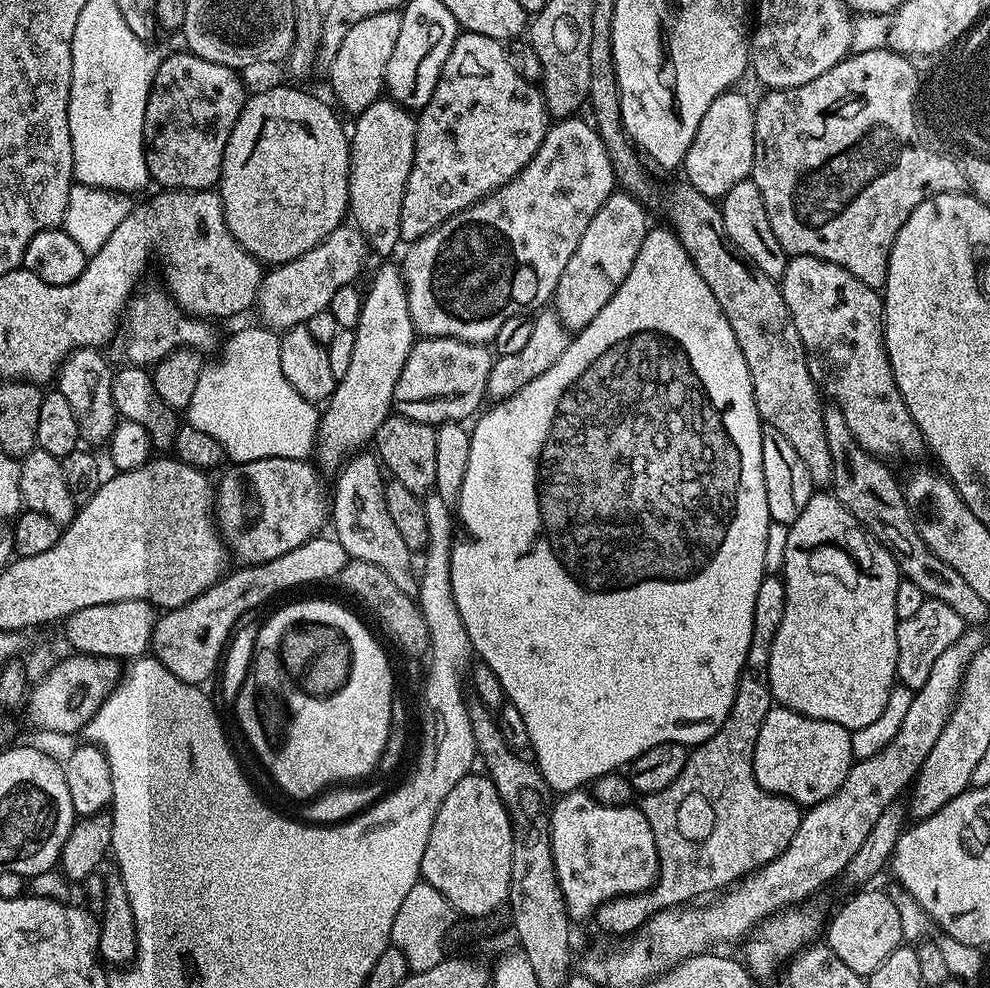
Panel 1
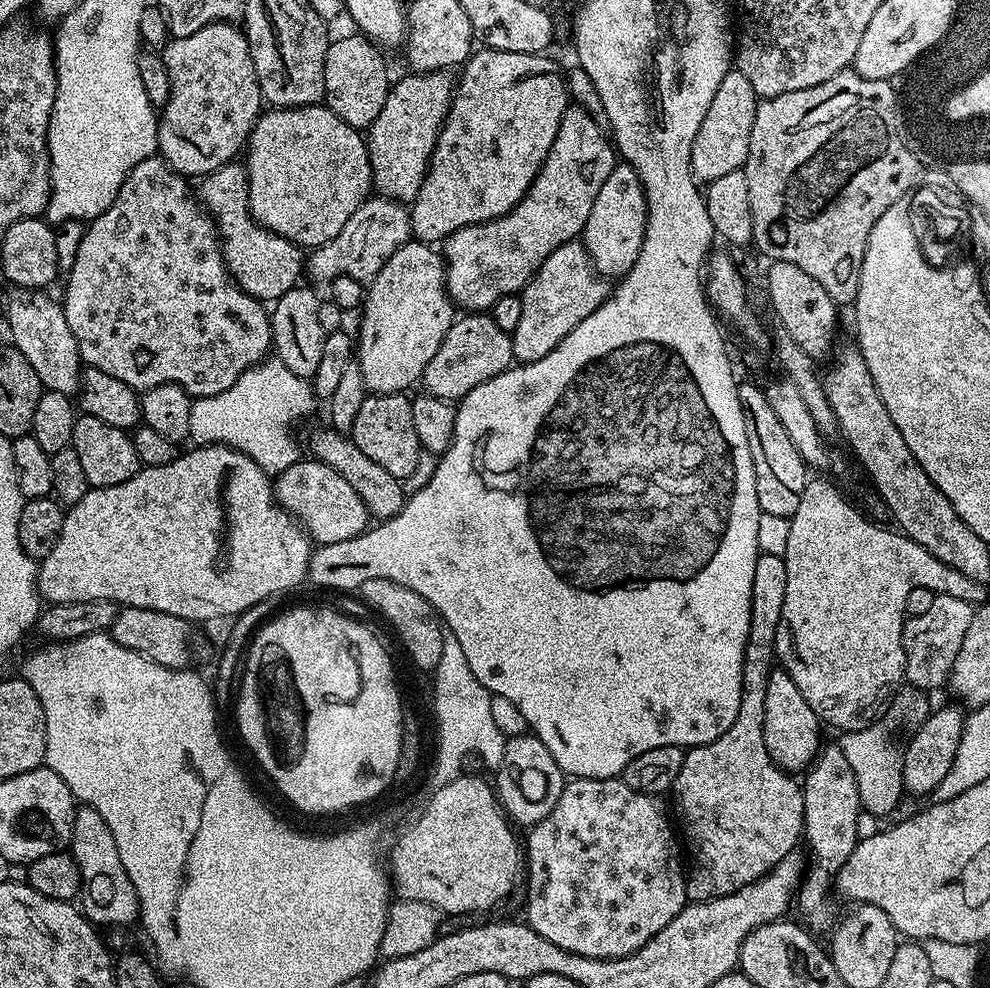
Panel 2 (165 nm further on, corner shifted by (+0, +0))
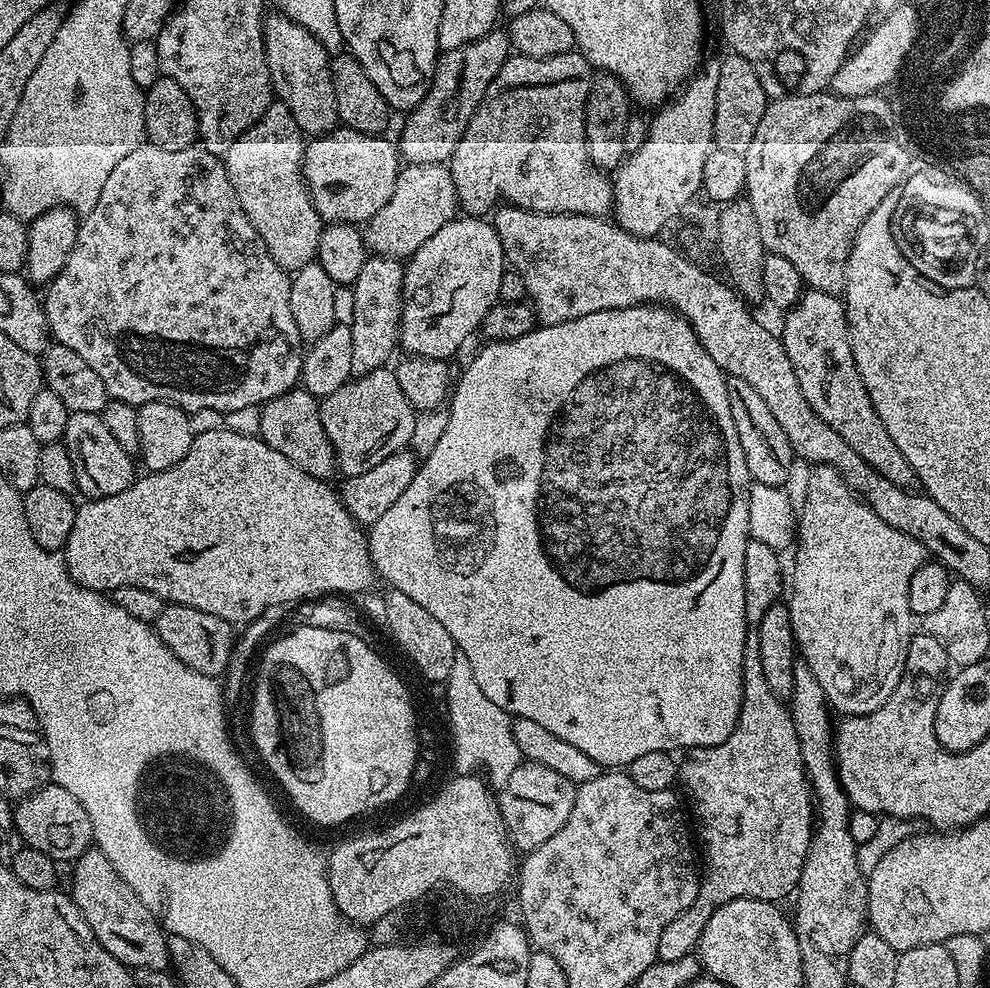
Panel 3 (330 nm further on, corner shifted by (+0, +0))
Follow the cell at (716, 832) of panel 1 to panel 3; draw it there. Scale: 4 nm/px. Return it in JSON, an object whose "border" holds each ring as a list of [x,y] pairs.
{"border":[[[749,539],[742,558],[748,629],[742,654],[742,702],[736,728],[726,742],[709,748],[687,749],[685,756],[688,757],[678,764],[678,784],[684,787],[683,799],[692,803],[691,815],[698,829],[698,840],[704,843],[702,879],[694,902],[690,902],[690,906],[686,906],[686,910],[682,910],[682,914],[678,914],[678,918],[674,918],[674,922],[670,922],[658,938],[656,959],[662,962],[678,962],[678,958],[693,955],[699,949],[702,930],[706,930],[710,914],[714,914],[718,906],[726,906],[726,902],[734,902],[738,898],[780,902],[783,896],[791,897],[806,862],[814,831],[812,789],[808,787],[808,775],[804,772],[798,734],[794,734],[789,705],[776,696],[774,690],[770,690],[766,673],[762,671],[762,654],[758,654],[758,626],[762,626],[766,610],[781,599],[780,591],[786,588],[786,568],[780,565],[780,556],[777,549]]]}

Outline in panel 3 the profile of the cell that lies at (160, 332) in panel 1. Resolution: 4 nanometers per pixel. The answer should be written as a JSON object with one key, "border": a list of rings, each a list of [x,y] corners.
{"border":[[[145,142],[140,145],[138,150],[126,154],[126,158],[122,158],[122,162],[118,162],[118,166],[114,166],[114,170],[110,170],[110,178],[106,178],[106,186],[102,186],[102,195],[98,197],[98,203],[95,204],[94,210],[90,210],[90,214],[86,214],[79,221],[76,229],[74,250],[70,250],[70,258],[66,258],[66,266],[62,266],[62,270],[47,285],[46,291],[48,293],[43,293],[42,303],[44,305],[44,313],[48,319],[48,330],[51,339],[62,346],[70,346],[70,350],[74,350],[74,354],[80,355],[94,369],[94,374],[98,374],[98,378],[102,378],[102,382],[106,386],[111,399],[121,400],[127,404],[137,406],[146,402],[170,402],[171,404],[178,405],[179,408],[183,408],[189,414],[201,412],[202,410],[218,410],[219,412],[226,413],[263,406],[267,400],[278,398],[300,384],[300,371],[304,361],[304,352],[302,351],[302,341],[298,325],[294,322],[294,314],[290,312],[291,285],[291,275],[285,272],[282,266],[278,266],[278,262],[274,262],[270,250],[266,250],[266,242],[262,242],[258,230],[252,225],[250,218],[246,218],[246,210],[242,210],[242,202],[238,202],[238,194],[234,194],[234,186],[228,177],[228,168],[221,157],[215,156],[215,154],[203,146],[193,146],[186,150],[162,150],[162,146],[154,146]]]}

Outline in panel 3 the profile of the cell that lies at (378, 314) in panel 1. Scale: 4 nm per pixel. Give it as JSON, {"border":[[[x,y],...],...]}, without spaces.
{"border":[[[464,214],[459,218],[453,218],[450,222],[446,222],[446,226],[442,226],[442,230],[438,230],[438,234],[434,234],[434,238],[426,238],[426,242],[422,242],[422,246],[418,246],[418,250],[414,250],[414,254],[407,257],[406,263],[404,264],[404,303],[400,310],[399,347],[401,349],[405,348],[403,351],[409,356],[425,356],[426,358],[434,358],[435,360],[448,360],[452,358],[452,355],[454,355],[475,332],[477,335],[477,333],[481,331],[486,314],[490,314],[490,310],[500,300],[502,274],[505,271],[506,261],[504,259],[504,251],[502,250],[502,242],[496,232],[496,228],[491,222],[476,214]]]}

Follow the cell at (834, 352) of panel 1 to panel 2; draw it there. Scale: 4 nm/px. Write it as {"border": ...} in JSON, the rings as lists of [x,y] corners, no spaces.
{"border":[[[773,260],[767,266],[768,300],[772,303],[773,314],[780,319],[779,327],[790,334],[790,338],[794,338],[806,354],[820,358],[836,336],[837,304],[830,294],[826,294],[826,290],[822,290],[822,286],[818,286],[818,282],[814,282],[814,278],[810,278],[810,274],[806,274],[806,270],[798,270],[794,262]]]}

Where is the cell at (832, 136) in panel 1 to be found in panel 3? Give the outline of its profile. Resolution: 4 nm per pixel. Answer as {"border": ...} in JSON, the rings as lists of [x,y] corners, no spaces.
{"border":[[[825,90],[809,96],[781,96],[773,99],[766,106],[766,114],[762,114],[762,122],[758,122],[758,130],[754,130],[754,138],[743,154],[746,162],[746,198],[750,206],[754,206],[754,215],[758,217],[758,234],[762,234],[765,253],[786,258],[786,262],[791,262],[794,270],[798,270],[798,274],[811,291],[840,296],[844,285],[848,283],[848,259],[862,222],[866,222],[866,218],[870,218],[872,211],[903,185],[910,172],[909,154],[896,139],[892,120],[889,119],[888,108],[884,107],[883,98],[879,94],[837,96],[835,92]]]}

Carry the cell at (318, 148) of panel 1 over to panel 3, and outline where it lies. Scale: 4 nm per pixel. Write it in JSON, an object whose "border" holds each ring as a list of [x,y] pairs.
{"border":[[[338,126],[324,136],[309,139],[304,145],[304,180],[308,183],[308,193],[325,225],[355,224],[367,225],[369,220],[390,202],[390,194],[396,189],[396,179],[402,167],[402,157],[397,145],[384,140],[383,135],[367,136],[365,132],[355,132],[353,128]]]}

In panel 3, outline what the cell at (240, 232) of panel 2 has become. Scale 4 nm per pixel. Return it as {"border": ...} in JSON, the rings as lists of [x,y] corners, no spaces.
{"border":[[[274,102],[259,122],[246,130],[223,157],[234,194],[238,194],[242,210],[246,210],[246,218],[250,218],[262,242],[266,242],[266,250],[270,250],[274,262],[289,274],[316,260],[316,251],[326,227],[304,180],[305,143],[306,137],[298,122],[294,122],[294,114],[290,114],[284,104]]]}

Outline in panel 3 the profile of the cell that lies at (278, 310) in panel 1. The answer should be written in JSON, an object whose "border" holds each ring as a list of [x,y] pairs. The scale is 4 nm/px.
{"border":[[[405,163],[396,179],[394,194],[390,194],[390,202],[386,202],[363,229],[365,245],[377,256],[412,256],[426,238],[434,238],[434,234],[457,215],[456,192],[451,167]]]}

